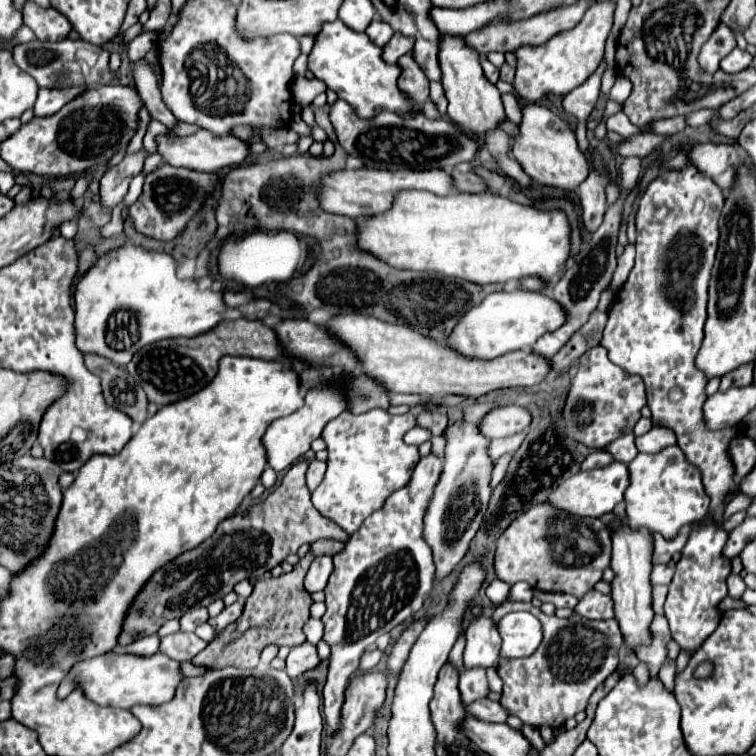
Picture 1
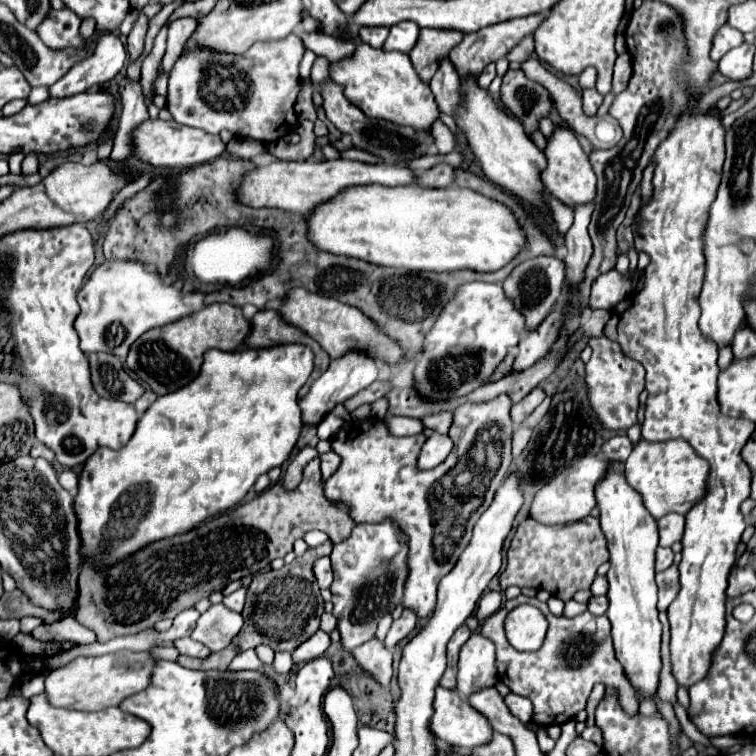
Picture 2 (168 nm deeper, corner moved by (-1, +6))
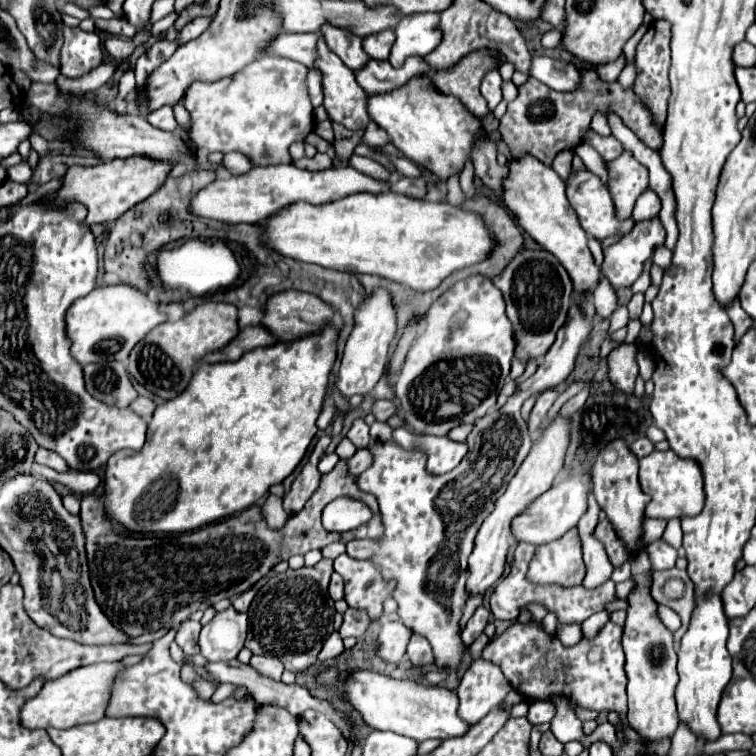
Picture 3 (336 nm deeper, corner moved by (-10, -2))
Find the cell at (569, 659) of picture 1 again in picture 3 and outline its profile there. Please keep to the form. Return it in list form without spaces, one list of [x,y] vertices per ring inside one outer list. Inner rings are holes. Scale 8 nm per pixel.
[[[530,620],[526,624],[510,624],[498,638],[492,638],[482,650],[482,658],[498,664],[512,684],[512,688],[530,700],[566,698],[570,710],[610,710],[618,712],[626,740],[642,742],[638,732],[626,720],[626,672],[624,652],[620,644],[622,626],[608,622],[594,638],[582,638],[576,646],[564,646],[556,634],[544,630],[542,622]]]

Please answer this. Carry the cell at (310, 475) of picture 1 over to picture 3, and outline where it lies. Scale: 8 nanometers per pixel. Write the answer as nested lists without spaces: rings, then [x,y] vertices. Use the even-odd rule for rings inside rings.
[[[362,448],[362,450],[356,450],[356,454],[346,462],[350,466],[350,476],[360,476],[372,464],[372,454],[368,452],[368,448]]]

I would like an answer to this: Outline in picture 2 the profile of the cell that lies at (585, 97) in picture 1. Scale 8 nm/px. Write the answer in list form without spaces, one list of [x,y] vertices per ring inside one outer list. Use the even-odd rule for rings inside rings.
[[[593,66],[585,68],[579,76],[579,86],[581,88],[595,88],[595,80],[597,80],[597,70]]]

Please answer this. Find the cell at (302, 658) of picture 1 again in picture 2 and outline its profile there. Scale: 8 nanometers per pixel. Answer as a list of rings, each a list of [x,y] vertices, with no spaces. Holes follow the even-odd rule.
[[[317,630],[305,644],[301,644],[295,652],[293,652],[293,662],[295,664],[305,664],[317,656],[323,656],[325,650],[329,648],[331,644],[331,638],[327,632],[323,630]]]

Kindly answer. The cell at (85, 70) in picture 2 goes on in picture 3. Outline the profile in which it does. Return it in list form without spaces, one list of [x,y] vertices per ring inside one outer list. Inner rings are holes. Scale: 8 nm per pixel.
[[[148,32],[136,34],[132,40],[126,40],[126,38],[118,38],[118,36],[108,34],[108,36],[104,38],[104,48],[106,48],[106,54],[108,54],[112,60],[120,62],[120,60],[130,58],[130,54],[134,52],[134,48],[136,48],[142,40],[146,40],[146,38],[148,38]]]

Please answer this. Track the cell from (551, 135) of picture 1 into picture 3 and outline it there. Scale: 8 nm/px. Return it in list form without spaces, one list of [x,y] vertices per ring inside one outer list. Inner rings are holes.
[[[576,170],[576,172],[572,172],[568,176],[568,180],[566,180],[566,196],[568,196],[570,206],[576,210],[582,228],[590,236],[594,236],[598,240],[602,240],[606,236],[612,236],[612,234],[628,234],[634,228],[634,220],[632,218],[628,218],[624,222],[618,222],[614,218],[614,202],[610,198],[608,188],[604,186],[604,182],[596,174],[592,174],[588,170]]]

